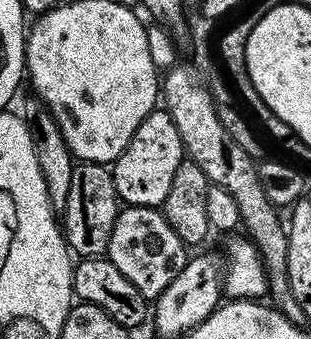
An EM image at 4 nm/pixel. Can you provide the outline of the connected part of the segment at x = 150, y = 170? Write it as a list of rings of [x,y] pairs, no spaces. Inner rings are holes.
[[[167,109],[152,110],[138,124],[138,132],[130,136],[130,144],[120,153],[110,169],[116,194],[121,203],[130,206],[163,207],[166,195],[170,193],[170,184],[174,180],[174,171],[178,164],[186,160],[182,136]]]

